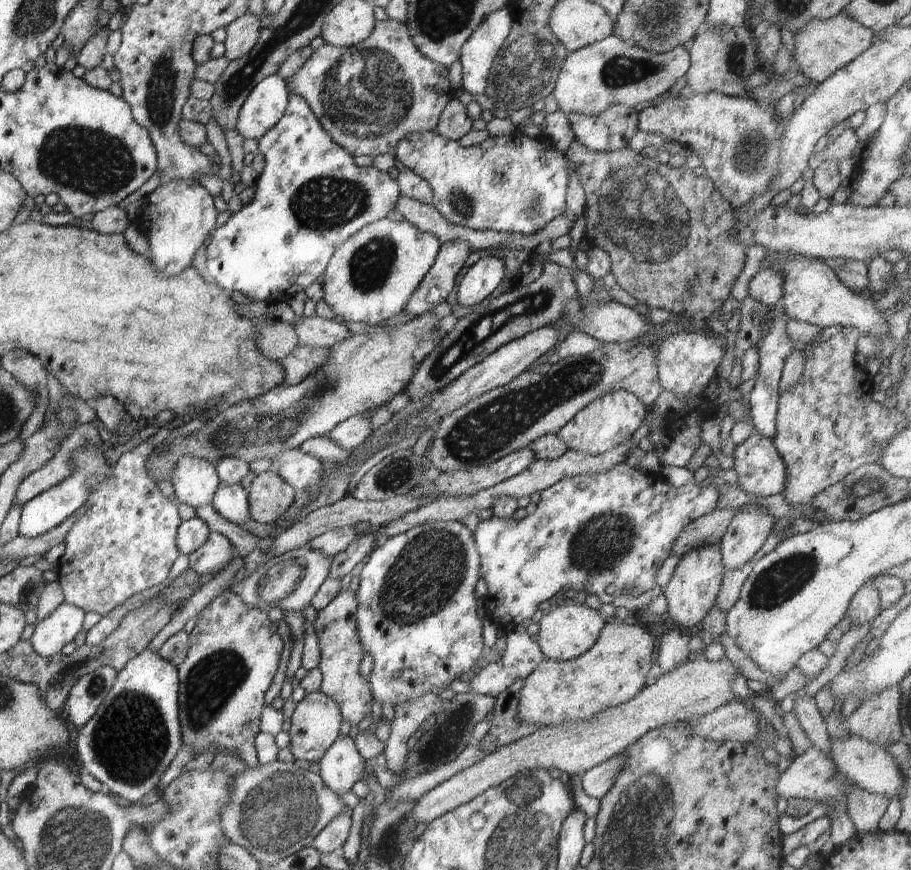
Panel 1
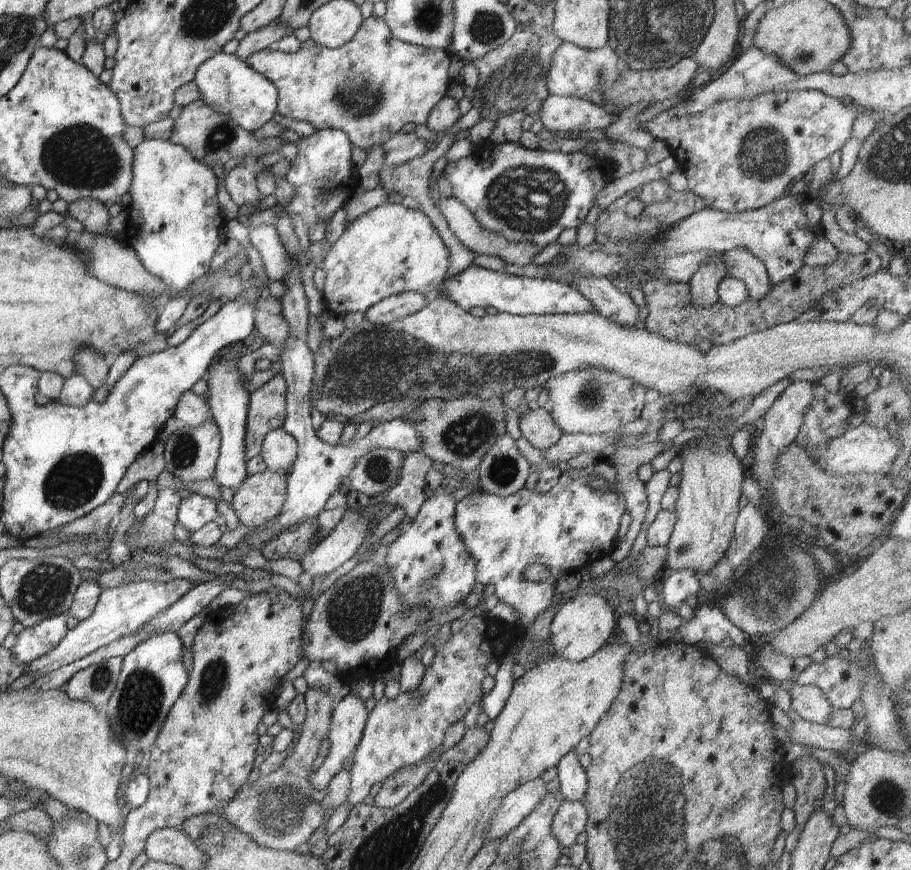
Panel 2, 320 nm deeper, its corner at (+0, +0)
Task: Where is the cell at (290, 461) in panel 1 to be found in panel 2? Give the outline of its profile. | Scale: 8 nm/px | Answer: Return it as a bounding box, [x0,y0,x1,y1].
[261,428,297,472]

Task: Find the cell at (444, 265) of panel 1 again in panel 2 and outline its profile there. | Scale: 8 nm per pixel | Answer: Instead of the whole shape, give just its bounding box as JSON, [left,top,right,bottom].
[365,291,431,326]

